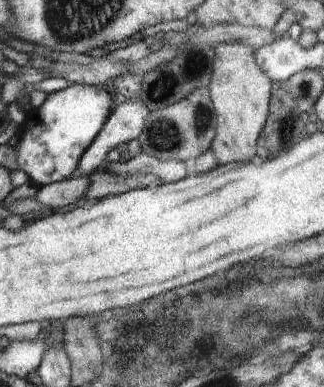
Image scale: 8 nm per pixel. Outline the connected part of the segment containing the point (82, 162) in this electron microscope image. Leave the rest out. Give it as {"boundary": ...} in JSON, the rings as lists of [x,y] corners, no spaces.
{"boundary":[[[141,100],[114,106],[93,143],[81,155],[77,169],[85,176],[103,169],[109,151],[124,148],[128,141],[138,139],[147,115],[149,111]]]}

